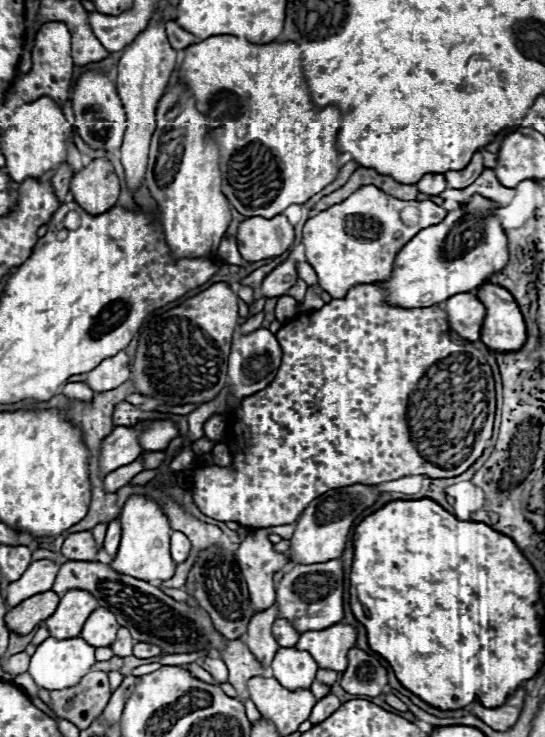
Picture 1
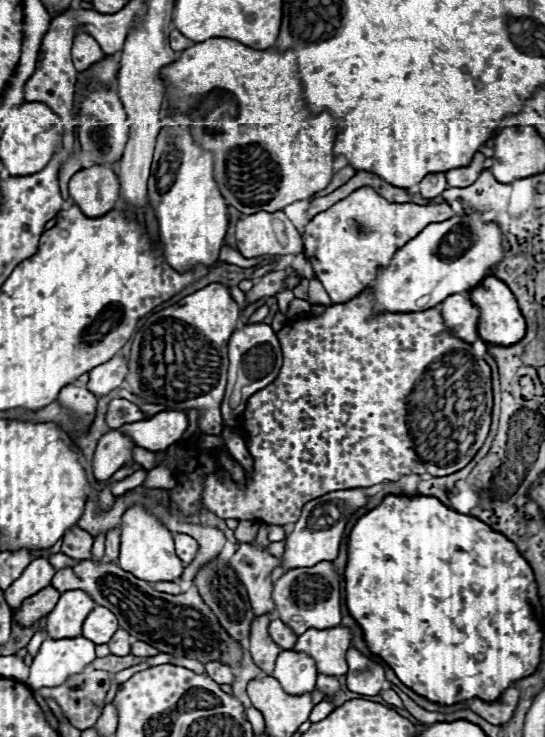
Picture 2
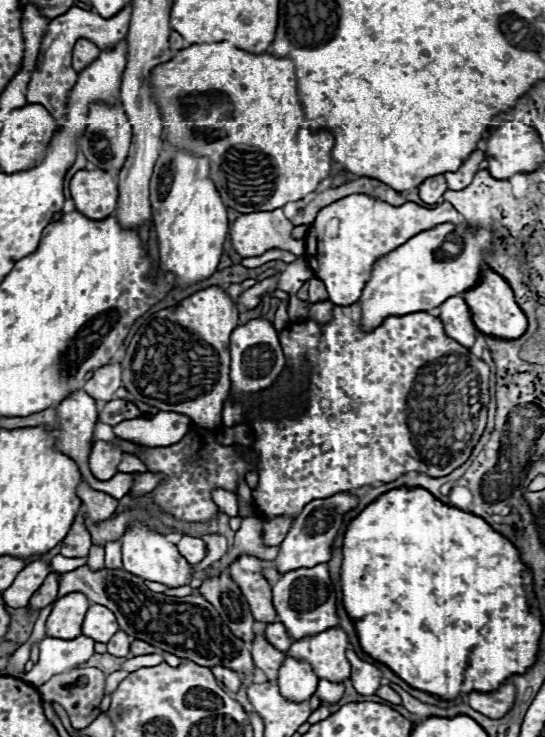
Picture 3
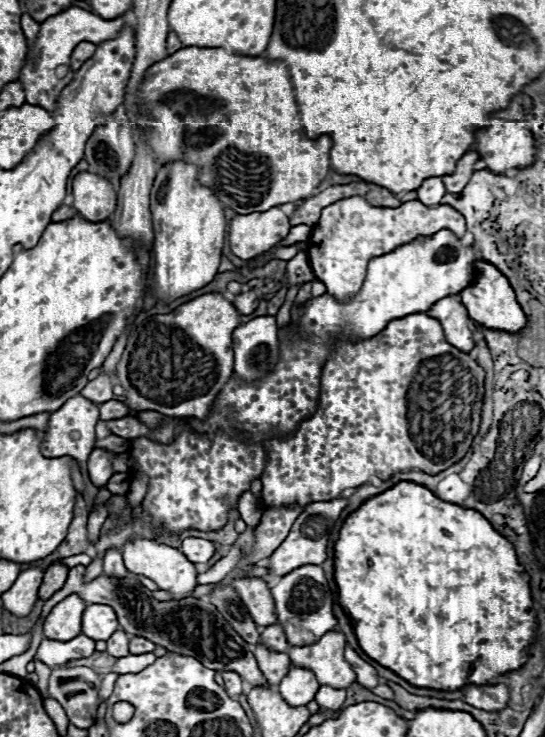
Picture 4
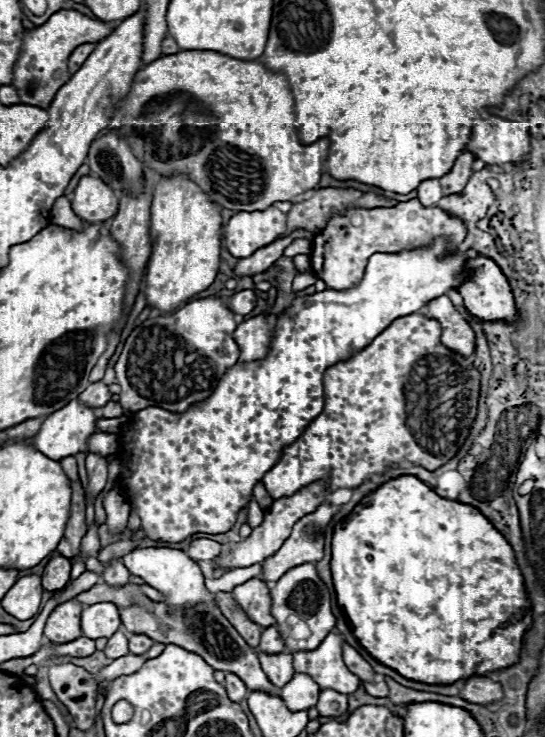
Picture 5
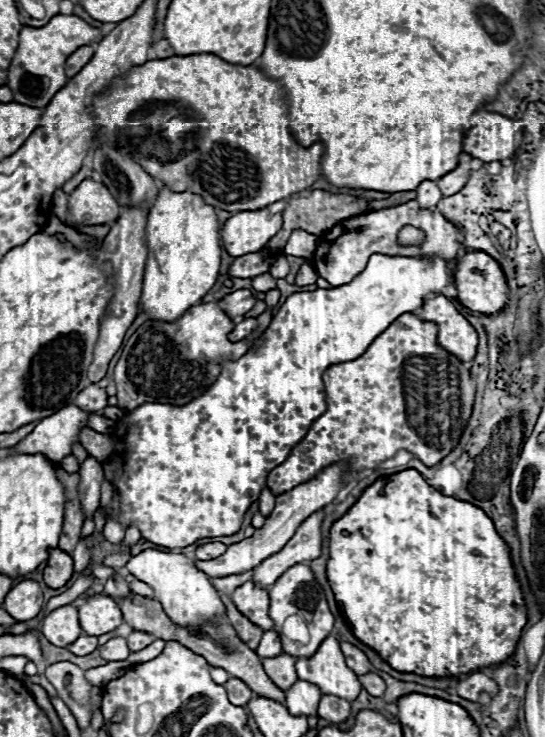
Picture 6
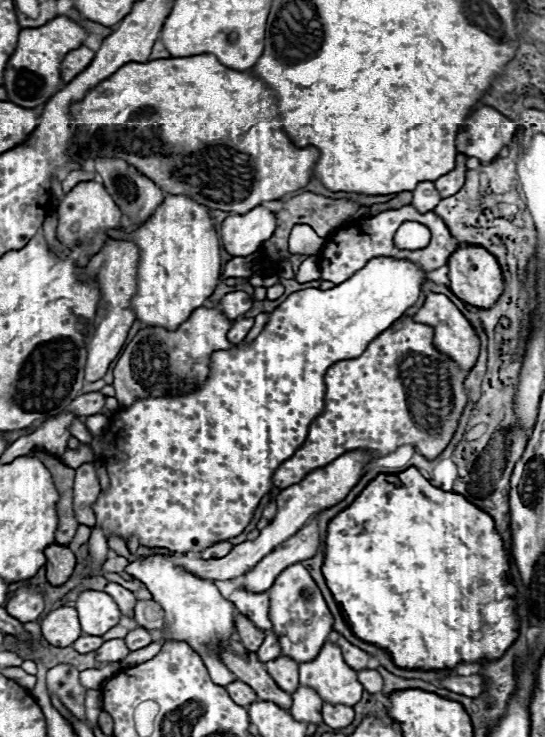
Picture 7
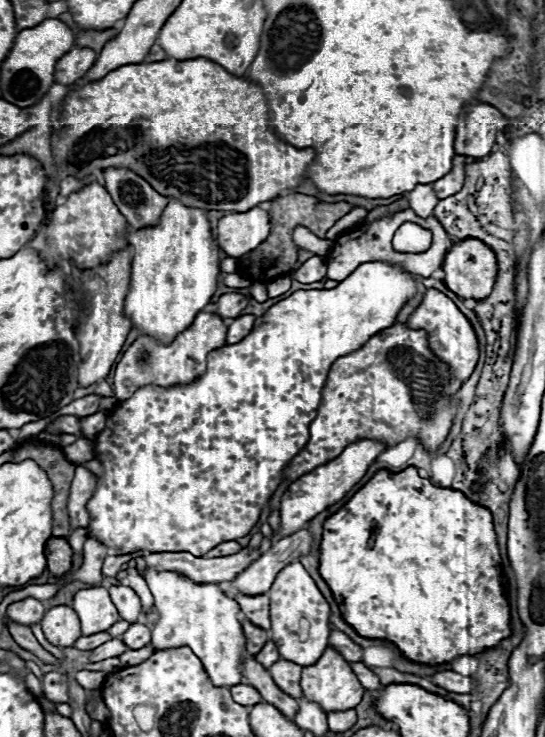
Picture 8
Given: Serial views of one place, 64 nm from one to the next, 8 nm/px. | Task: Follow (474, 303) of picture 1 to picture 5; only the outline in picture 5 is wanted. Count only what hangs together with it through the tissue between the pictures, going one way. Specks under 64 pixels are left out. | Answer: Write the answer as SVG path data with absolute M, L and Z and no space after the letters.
M448 296L430 300L422 310L422 316L438 320L442 326L442 344L462 356L470 356L476 346L476 336L466 318L456 310Z

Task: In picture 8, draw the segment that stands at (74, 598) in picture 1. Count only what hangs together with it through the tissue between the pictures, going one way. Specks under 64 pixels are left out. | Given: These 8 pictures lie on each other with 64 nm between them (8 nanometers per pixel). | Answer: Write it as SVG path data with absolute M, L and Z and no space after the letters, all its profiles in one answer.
M54 606L50 608L44 618L40 620L40 626L44 630L44 636L50 644L58 648L74 646L74 642L82 636L80 634L80 622L72 608L68 606Z

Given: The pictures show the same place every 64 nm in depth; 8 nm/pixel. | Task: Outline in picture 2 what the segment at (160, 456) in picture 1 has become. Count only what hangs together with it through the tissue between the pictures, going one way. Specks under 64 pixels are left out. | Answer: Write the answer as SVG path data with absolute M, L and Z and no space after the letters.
M134 446L132 458L134 458L138 464L142 464L146 470L152 470L152 468L154 468L154 454L152 454L150 450L144 450L144 448L140 448L140 446Z

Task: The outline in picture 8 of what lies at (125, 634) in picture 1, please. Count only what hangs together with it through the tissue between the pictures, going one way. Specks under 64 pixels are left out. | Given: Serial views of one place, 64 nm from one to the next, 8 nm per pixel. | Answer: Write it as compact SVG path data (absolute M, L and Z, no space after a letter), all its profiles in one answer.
M114 638L110 642L104 642L102 646L90 650L90 662L100 662L106 658L116 658L126 650L126 644L120 638Z

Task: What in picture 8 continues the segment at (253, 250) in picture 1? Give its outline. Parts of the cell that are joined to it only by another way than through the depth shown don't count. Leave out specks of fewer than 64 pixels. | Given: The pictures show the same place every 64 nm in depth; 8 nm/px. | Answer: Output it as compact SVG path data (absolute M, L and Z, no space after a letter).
M250 208L246 212L234 212L218 220L216 240L220 248L232 256L240 258L242 254L260 246L270 234L270 218L262 208Z

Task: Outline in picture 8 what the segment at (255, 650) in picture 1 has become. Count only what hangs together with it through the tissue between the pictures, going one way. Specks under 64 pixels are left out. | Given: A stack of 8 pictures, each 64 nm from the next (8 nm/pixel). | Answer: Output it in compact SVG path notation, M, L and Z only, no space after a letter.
M278 660L274 662L274 666L270 666L270 676L274 678L276 686L286 692L292 698L302 698L302 690L300 690L300 676L302 676L302 666L294 664L294 662L286 662L286 660Z

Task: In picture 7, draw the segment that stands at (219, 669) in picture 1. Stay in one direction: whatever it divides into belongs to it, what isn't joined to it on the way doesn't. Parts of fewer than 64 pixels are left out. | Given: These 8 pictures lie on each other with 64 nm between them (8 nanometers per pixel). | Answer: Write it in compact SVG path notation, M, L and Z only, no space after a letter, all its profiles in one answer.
M232 682L230 686L226 686L226 690L228 690L228 694L230 694L230 698L238 704L238 706L250 706L252 702L256 702L258 700L258 696L254 694L254 690L250 688L250 686L246 686L244 682Z

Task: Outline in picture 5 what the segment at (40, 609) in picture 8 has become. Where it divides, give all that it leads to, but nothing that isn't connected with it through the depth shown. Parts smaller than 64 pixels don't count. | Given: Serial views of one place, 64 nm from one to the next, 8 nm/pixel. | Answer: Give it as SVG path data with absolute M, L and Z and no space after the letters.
M24 576L6 592L6 596L2 598L2 608L18 620L28 620L38 614L40 602L42 602L40 576Z

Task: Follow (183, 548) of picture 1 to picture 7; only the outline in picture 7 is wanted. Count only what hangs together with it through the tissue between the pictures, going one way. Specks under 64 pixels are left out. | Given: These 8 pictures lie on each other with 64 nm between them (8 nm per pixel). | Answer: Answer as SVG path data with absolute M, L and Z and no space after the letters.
M218 542L218 544L214 544L214 546L210 546L210 548L206 548L200 556L202 558L222 558L222 556L226 556L230 550L234 548L234 544L230 544L230 542Z

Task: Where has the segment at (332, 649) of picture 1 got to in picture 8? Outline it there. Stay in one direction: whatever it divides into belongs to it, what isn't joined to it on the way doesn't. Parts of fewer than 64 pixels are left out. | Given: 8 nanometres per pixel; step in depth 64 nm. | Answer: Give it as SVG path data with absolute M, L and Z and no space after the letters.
M326 650L320 660L314 666L308 666L302 670L302 680L300 686L304 690L304 696L308 702L316 702L324 712L346 712L352 710L360 704L364 688L358 682L356 674L352 672L350 664L336 652L336 650Z

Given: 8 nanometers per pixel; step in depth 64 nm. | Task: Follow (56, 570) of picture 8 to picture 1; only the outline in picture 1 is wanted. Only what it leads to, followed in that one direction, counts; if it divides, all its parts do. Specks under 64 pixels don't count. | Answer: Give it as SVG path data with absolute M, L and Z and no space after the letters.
M52 590L36 594L8 610L6 614L6 626L16 634L28 634L38 622L46 620L50 614L54 614L56 606L60 602L60 596Z

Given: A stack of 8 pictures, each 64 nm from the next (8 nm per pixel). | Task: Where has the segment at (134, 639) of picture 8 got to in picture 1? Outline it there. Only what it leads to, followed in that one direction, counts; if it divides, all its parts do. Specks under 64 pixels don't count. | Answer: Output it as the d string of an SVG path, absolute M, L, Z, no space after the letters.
M136 642L134 644L134 656L136 658L152 658L152 656L160 656L162 650L158 650L158 646L150 646L146 642Z

